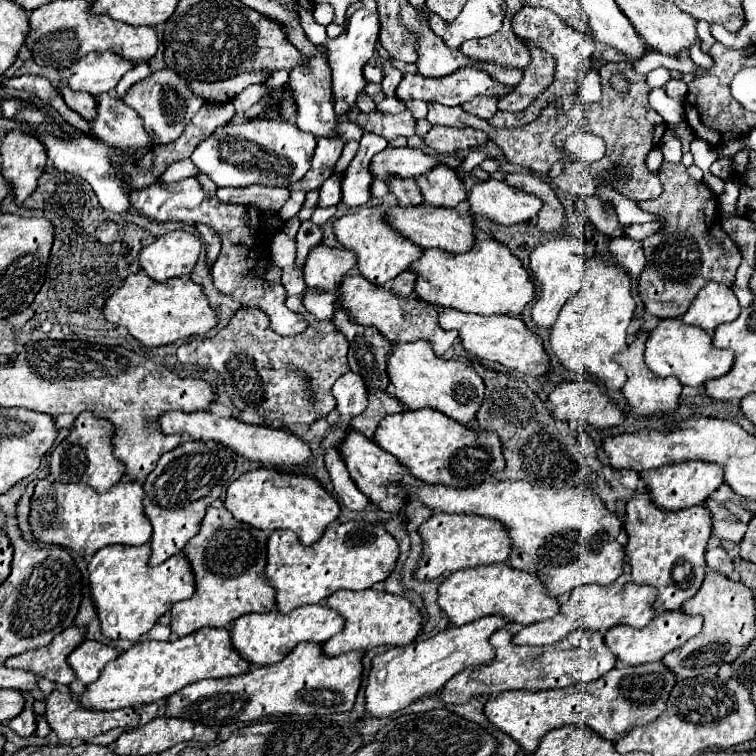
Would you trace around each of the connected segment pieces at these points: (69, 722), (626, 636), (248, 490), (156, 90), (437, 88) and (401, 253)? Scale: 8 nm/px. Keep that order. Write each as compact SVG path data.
M51 692L47 696L47 708L45 708L45 720L51 726L51 730L57 734L61 744L77 744L77 742L89 742L91 738L111 730L111 728L137 728L139 714L135 714L133 708L113 710L113 712L89 712L85 710L77 700L71 698L69 692Z
M661 612L641 630L625 628L625 626L611 628L605 634L605 646L615 654L617 664L629 664L629 666L649 664L649 662L661 660L671 650L683 646L687 640L697 636L701 632L701 624L703 624L701 616L685 616L683 612Z
M257 468L251 472L241 474L231 486L227 488L225 508L239 520L253 528L261 530L277 530L285 528L299 536L299 542L309 546L339 516L337 500L325 492L325 488L307 476L293 476L273 468Z
M173 70L153 72L151 76L133 84L121 100L143 118L145 130L149 132L151 140L157 144L169 144L169 142L177 140L181 136L181 132L185 130L187 122L199 112L199 108L203 104L203 100L193 96L193 92L189 92L189 88L187 88L187 82L183 78L179 78Z
M459 68L457 72L449 74L449 76L443 76L443 78L423 78L419 74L405 74L403 80L399 82L395 94L399 100L403 102L409 102L409 100L425 100L425 102L441 102L445 106L459 106L467 100L471 100L473 96L503 96L505 92L509 92L507 86L503 84L497 84L495 80L491 80L485 72L479 72L475 68Z
M359 208L357 212L333 218L331 224L337 242L357 256L359 272L375 286L387 286L393 278L397 278L403 270L409 270L409 266L421 258L421 248L417 244L405 240L399 232L385 224L381 208Z

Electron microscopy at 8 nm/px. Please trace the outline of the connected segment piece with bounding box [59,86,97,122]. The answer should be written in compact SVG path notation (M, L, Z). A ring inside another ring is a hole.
M59 86L59 92L63 94L65 104L71 110L75 110L81 118L85 118L89 122L95 120L95 116L97 116L97 100L95 100L95 96L89 96L89 94L83 94L83 92L73 92L67 86Z

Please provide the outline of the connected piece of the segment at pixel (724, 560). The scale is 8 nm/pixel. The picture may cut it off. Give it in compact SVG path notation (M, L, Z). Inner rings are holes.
M713 548L713 550L709 550L709 552L705 554L705 558L707 558L707 568L709 568L711 572L719 572L719 574L723 574L723 576L731 576L731 572L733 572L733 562L731 562L731 558L727 556L727 552L725 552L723 548Z

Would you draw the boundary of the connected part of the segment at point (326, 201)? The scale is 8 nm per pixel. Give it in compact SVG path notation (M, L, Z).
M341 174L331 176L319 190L319 206L337 206L341 200Z

